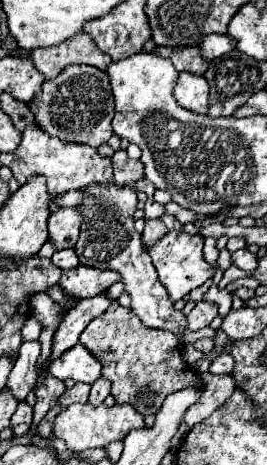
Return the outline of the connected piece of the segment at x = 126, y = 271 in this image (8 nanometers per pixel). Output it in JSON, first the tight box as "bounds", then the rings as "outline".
{"bounds":[76,183,188,343],"outline":[[[116,183],[106,185],[90,185],[88,197],[78,205],[84,215],[84,225],[76,243],[76,253],[82,265],[96,269],[112,269],[120,273],[120,281],[126,285],[126,293],[132,297],[132,311],[140,317],[140,321],[150,329],[172,331],[184,343],[184,335],[188,333],[186,317],[182,311],[174,309],[172,299],[164,291],[158,281],[156,269],[148,251],[140,241],[140,233],[134,229],[134,211],[136,211],[136,191],[130,187],[116,187]]]}

